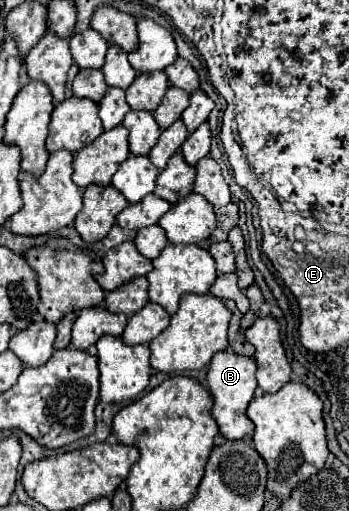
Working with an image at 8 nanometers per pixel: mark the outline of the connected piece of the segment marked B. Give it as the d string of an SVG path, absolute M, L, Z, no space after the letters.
M221 350L213 356L213 360L209 362L209 370L207 370L207 386L213 394L213 418L219 424L219 430L225 438L229 440L239 440L245 436L253 434L253 422L247 416L247 406L255 394L257 388L257 380L255 380L255 358L253 356L243 356L237 354L233 350Z

